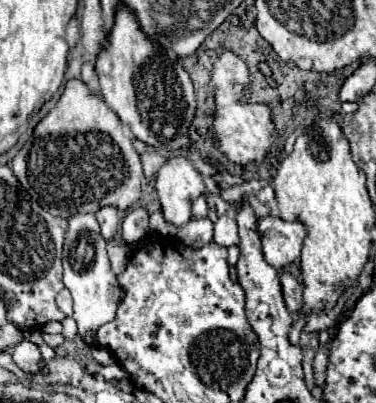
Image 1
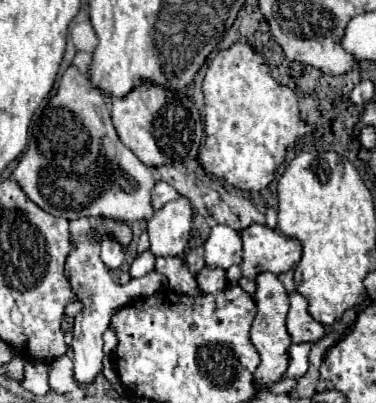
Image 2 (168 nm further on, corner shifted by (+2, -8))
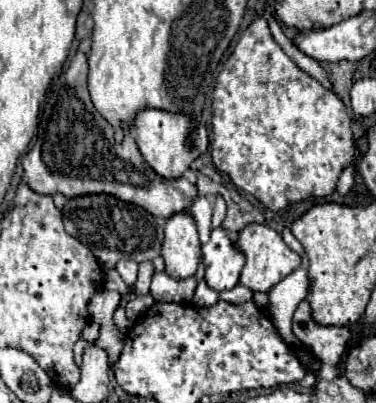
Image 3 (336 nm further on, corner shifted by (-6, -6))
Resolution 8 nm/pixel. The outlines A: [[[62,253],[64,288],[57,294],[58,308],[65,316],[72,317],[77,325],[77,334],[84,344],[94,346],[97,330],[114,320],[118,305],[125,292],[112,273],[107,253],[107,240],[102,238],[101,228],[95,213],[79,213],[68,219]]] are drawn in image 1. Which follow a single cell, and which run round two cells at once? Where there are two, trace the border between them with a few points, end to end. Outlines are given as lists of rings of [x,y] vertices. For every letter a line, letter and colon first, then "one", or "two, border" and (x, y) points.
A: two, border (65, 286), (72, 299), (71, 316)

